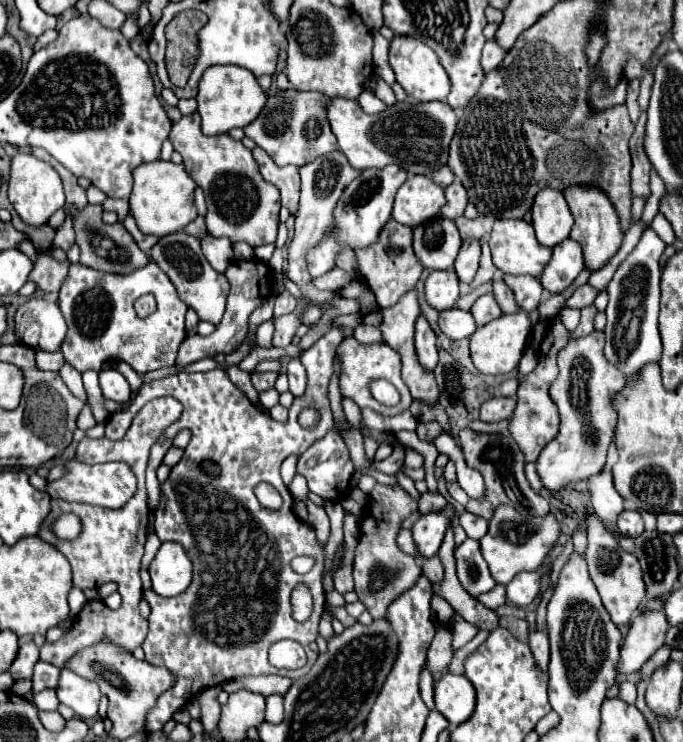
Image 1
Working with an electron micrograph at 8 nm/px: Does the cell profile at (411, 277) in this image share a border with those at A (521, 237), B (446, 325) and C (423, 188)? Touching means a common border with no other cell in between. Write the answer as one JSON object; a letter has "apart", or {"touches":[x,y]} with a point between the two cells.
{"A":"apart","B":"apart","C":{"touches":[402,223]}}

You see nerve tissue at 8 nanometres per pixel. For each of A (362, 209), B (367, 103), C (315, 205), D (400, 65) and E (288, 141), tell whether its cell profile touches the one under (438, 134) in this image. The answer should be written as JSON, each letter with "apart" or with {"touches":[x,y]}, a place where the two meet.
{"A":{"touches":[387,165]},"B":{"touches":[365,111]},"C":{"touches":[348,160]},"D":{"touches":[429,101]},"E":{"touches":[330,124]}}

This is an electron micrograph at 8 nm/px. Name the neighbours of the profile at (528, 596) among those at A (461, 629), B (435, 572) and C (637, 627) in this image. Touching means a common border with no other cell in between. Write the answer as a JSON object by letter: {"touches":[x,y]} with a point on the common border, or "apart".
{"A":"apart","B":"apart","C":"apart"}

